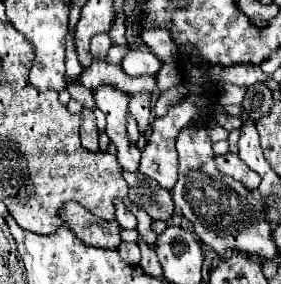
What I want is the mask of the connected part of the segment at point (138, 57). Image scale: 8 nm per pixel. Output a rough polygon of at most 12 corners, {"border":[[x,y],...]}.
{"border":[[129,51],[121,63],[131,77],[157,75],[161,63],[147,51]]}

